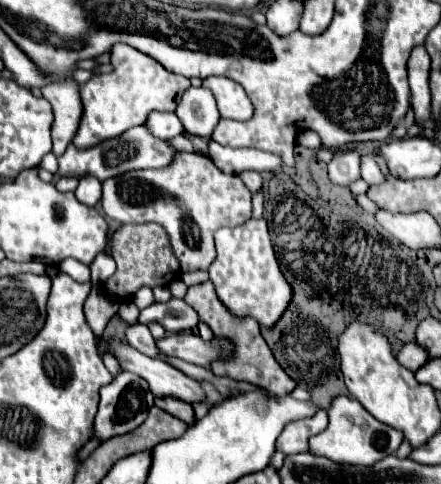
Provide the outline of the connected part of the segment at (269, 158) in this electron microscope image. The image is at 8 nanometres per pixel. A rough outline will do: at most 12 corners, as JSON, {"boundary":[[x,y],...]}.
{"boundary":[[208,141],[210,159],[224,173],[274,171],[278,156]]}

